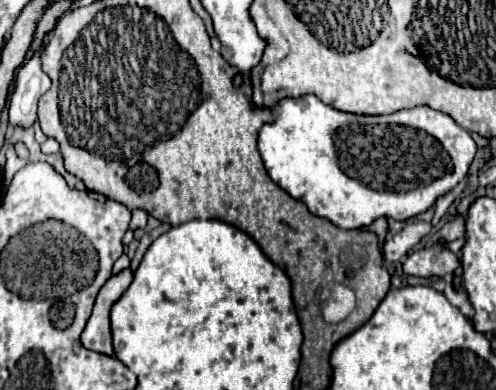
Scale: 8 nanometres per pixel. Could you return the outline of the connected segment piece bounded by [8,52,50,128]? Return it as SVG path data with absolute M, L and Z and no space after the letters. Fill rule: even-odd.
M42 52L26 60L16 72L16 86L8 102L12 126L30 128L36 122L38 98L50 88L50 78L40 68L40 54Z

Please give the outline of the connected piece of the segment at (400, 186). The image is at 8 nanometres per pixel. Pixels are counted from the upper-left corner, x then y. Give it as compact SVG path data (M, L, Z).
M300 96L278 100L272 106L272 112L276 114L274 122L264 124L258 134L258 150L268 176L292 198L302 200L312 214L328 218L338 228L346 230L368 226L380 216L406 220L426 212L438 196L450 192L460 180L464 180L468 164L476 154L476 144L470 132L460 128L448 114L436 112L428 106L400 110L386 116L366 116L340 112L326 106L316 96Z

